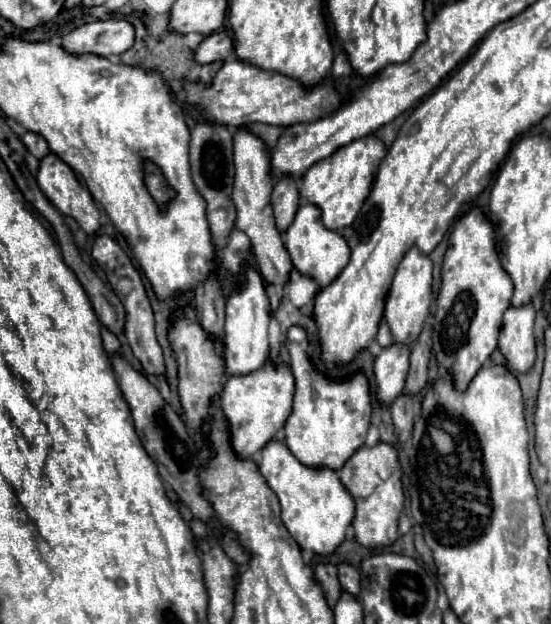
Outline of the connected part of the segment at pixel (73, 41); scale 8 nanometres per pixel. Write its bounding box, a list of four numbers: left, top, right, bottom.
[61,18,135,58]

